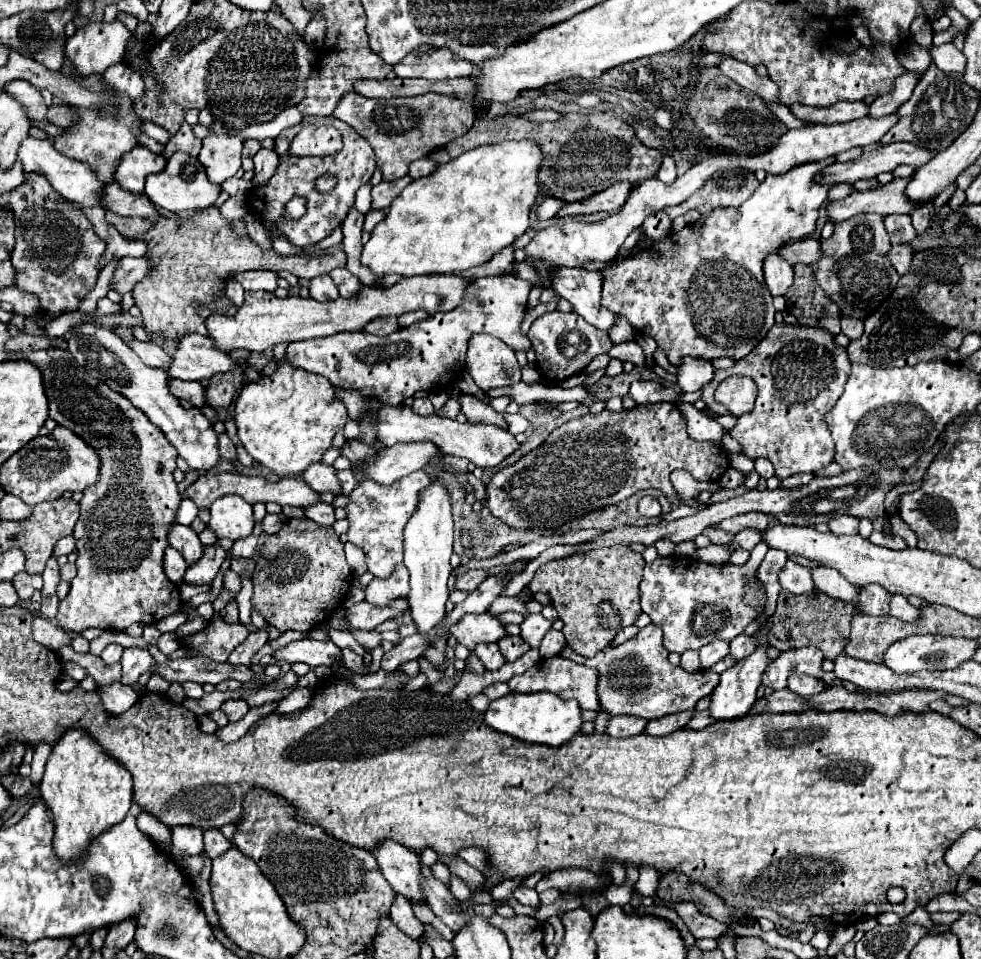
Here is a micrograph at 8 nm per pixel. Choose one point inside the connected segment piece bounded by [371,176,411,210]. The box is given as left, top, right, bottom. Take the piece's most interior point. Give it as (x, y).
(383, 194)

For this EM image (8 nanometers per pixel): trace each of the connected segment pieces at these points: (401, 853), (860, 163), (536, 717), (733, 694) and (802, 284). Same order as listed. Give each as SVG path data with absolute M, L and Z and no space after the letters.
M383 840L373 846L371 854L375 856L385 880L397 894L423 902L423 896L419 894L419 856L413 850L399 842Z
M893 142L887 146L877 146L873 150L865 150L857 160L845 164L831 164L823 170L823 182L855 182L859 178L875 178L881 172L893 172L899 164L909 164L919 168L927 164L937 152L919 148L909 142Z
M509 692L507 696L489 702L483 720L487 726L491 726L497 732L509 734L523 742L547 744L547 746L561 746L569 742L579 732L579 726L583 722L581 708L575 700L561 700L557 694L551 692L531 692L531 694Z
M761 628L761 632L755 634L759 646L757 646L757 650L749 658L739 660L733 668L729 668L729 670L725 670L721 674L721 682L719 682L719 686L711 694L711 706L709 706L711 718L715 718L715 720L735 720L735 718L747 716L749 708L755 702L757 688L761 686L761 674L763 674L763 670L767 668L767 662L769 662L769 658L767 658L767 638L765 638L765 632L767 632L767 628Z
M799 264L795 270L795 286L785 294L787 300L787 312L791 312L801 326L813 326L823 328L829 334L837 336L841 332L839 328L839 308L819 286L815 286L815 278L811 278L811 268L805 264Z

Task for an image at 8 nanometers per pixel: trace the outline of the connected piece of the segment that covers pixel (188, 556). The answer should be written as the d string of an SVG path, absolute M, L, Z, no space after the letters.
M181 524L171 526L169 544L183 554L183 558L189 566L193 566L203 554L203 546L199 542L199 536L191 530L191 526L181 526Z

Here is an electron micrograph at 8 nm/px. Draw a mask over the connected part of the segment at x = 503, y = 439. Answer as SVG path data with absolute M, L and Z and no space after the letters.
M383 404L379 408L379 418L375 422L375 428L379 432L379 440L385 442L385 446L393 446L397 442L431 440L441 448L443 454L453 454L453 456L467 458L469 462L473 462L479 468L495 468L519 448L519 442L515 440L515 436L511 432L499 428L499 426L485 426L485 424L473 426L473 424L467 424L467 422L461 424L457 420L439 418L435 414L429 416L429 418L421 418L419 414L415 414L405 404L401 404L401 406Z

